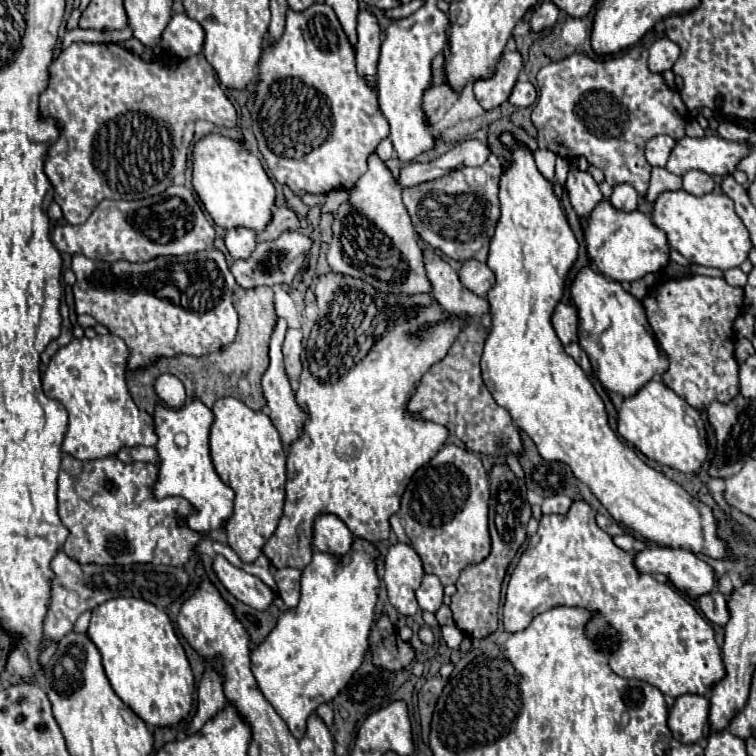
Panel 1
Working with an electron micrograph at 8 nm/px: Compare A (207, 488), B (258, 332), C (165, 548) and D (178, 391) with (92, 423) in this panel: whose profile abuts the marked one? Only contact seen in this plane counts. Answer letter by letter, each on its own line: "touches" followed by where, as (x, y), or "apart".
A: touches (155, 430)
B: touches (133, 398)
C: touches (88, 460)
D: apart

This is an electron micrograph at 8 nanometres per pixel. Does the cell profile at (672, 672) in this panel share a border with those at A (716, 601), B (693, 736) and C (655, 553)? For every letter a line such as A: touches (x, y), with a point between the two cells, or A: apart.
A: touches (704, 616)
B: touches (690, 693)
C: touches (637, 567)

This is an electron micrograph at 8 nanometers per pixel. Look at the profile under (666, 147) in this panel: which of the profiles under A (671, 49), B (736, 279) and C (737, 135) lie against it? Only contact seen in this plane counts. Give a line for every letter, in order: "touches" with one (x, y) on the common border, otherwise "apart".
A: apart
B: apart
C: apart

